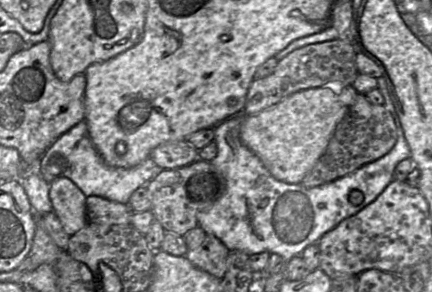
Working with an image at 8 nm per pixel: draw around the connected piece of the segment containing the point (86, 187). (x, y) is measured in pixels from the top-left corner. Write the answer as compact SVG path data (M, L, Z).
M85 121L77 123L62 134L40 159L39 175L50 184L56 178L70 179L86 197L99 196L110 201L129 204L133 192L147 185L163 169L150 158L131 168L116 168L107 165L93 145Z

